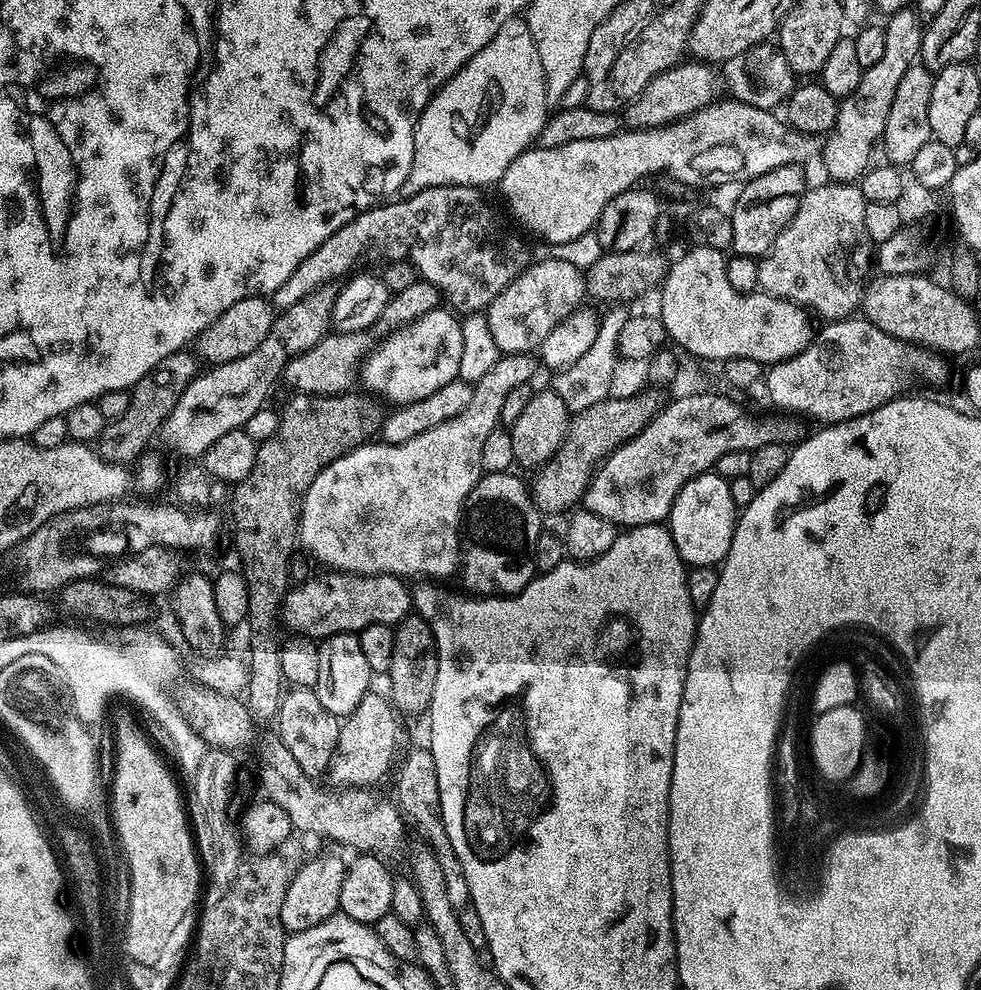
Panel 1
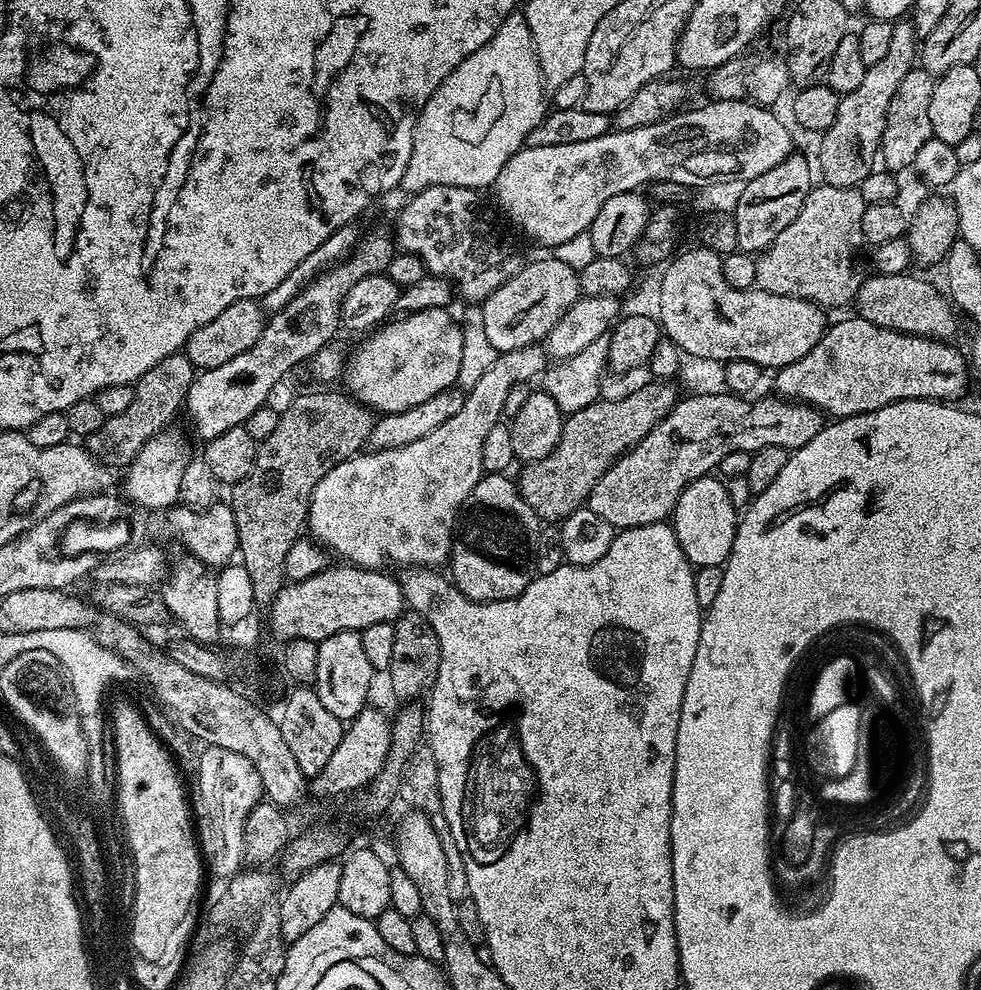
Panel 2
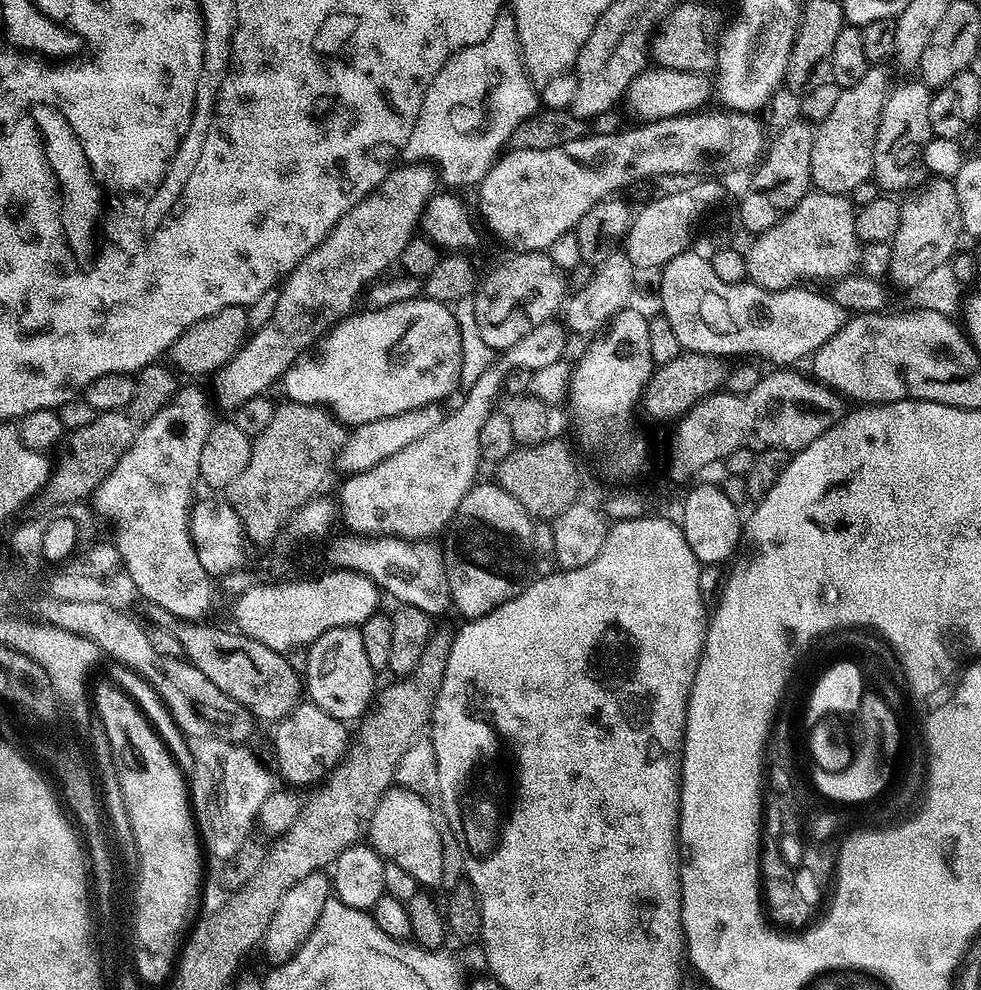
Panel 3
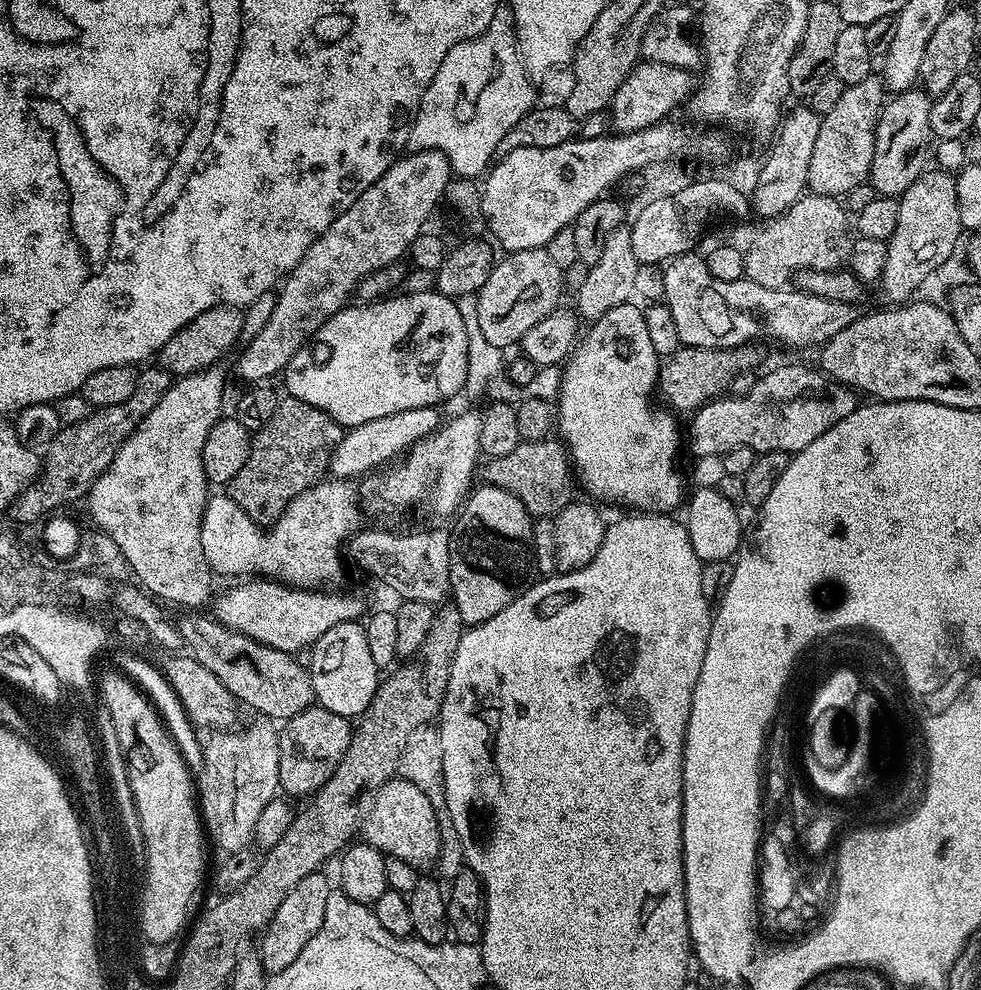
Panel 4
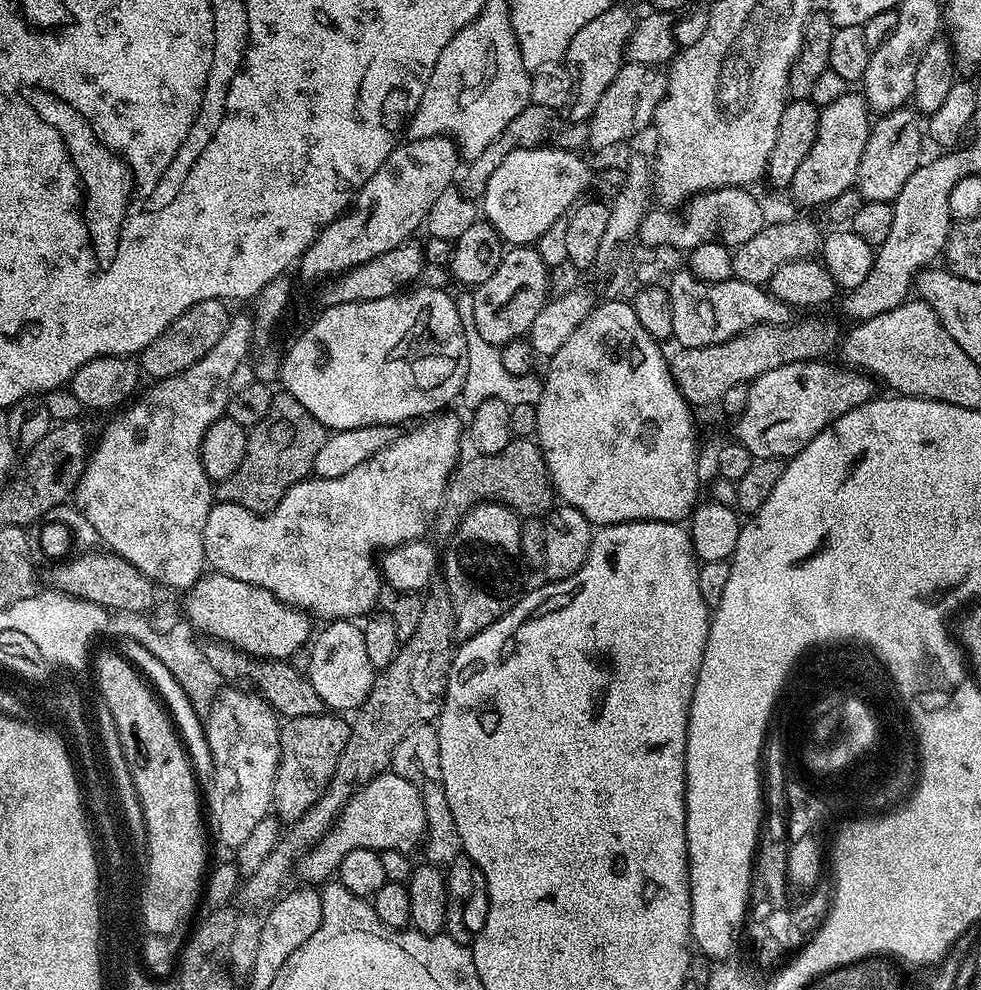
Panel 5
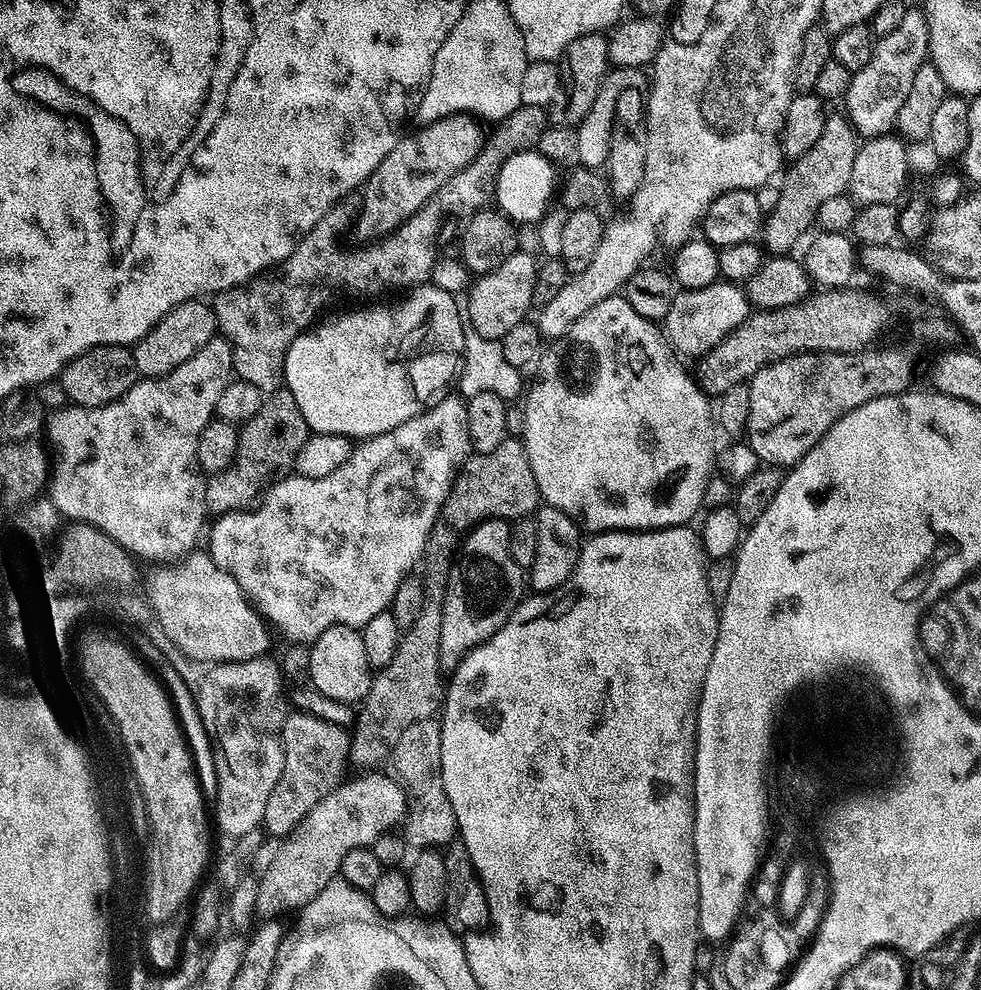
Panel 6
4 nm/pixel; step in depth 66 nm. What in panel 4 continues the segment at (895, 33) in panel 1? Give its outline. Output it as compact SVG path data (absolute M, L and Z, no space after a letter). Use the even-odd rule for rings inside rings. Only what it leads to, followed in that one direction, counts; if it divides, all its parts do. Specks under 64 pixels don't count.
M879 75L867 76L862 82L845 87L842 98L820 117L814 154L810 154L808 188L818 196L847 197L854 186L869 179L874 158L874 138L880 109L886 103L886 89Z

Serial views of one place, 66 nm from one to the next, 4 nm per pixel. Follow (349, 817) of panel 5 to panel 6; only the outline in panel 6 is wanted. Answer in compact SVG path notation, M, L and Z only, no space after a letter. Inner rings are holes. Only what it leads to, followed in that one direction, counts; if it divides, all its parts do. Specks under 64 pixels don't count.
M368 770L356 777L345 779L306 818L302 818L300 825L279 841L280 849L272 856L264 877L259 877L258 883L260 893L256 903L256 914L260 918L276 918L290 908L303 909L304 905L314 899L331 880L340 875L342 858L355 848L366 848L371 846L379 836L389 835L393 830L399 829L404 824L408 815L408 796L404 788L397 782L395 776L384 770Z

